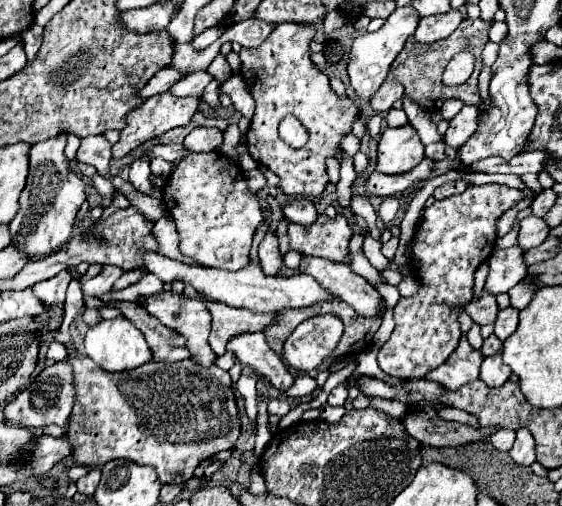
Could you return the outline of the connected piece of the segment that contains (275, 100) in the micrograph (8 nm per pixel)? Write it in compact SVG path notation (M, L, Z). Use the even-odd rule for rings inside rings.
M279 23L271 35L255 49L241 49L241 77L251 91L257 107L247 131L247 149L251 157L271 169L279 179L279 187L287 195L319 197L329 183L325 173L325 159L335 155L341 137L351 131L359 107L349 97L339 99L329 85L325 73L315 69L311 61L309 43L315 37L315 25L307 23ZM283 117L297 117L309 131L309 141L301 149L285 145L279 137L279 123Z

